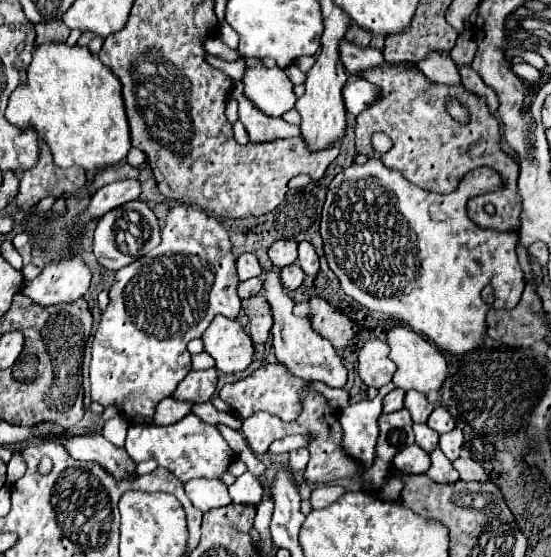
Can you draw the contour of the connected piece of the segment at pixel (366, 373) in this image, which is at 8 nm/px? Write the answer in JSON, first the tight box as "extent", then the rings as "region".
{"extent":[359,341,395,387],"region":[[[367,341],[359,351],[359,377],[367,387],[383,387],[391,381],[395,363],[389,359],[389,345],[385,341]]]}

